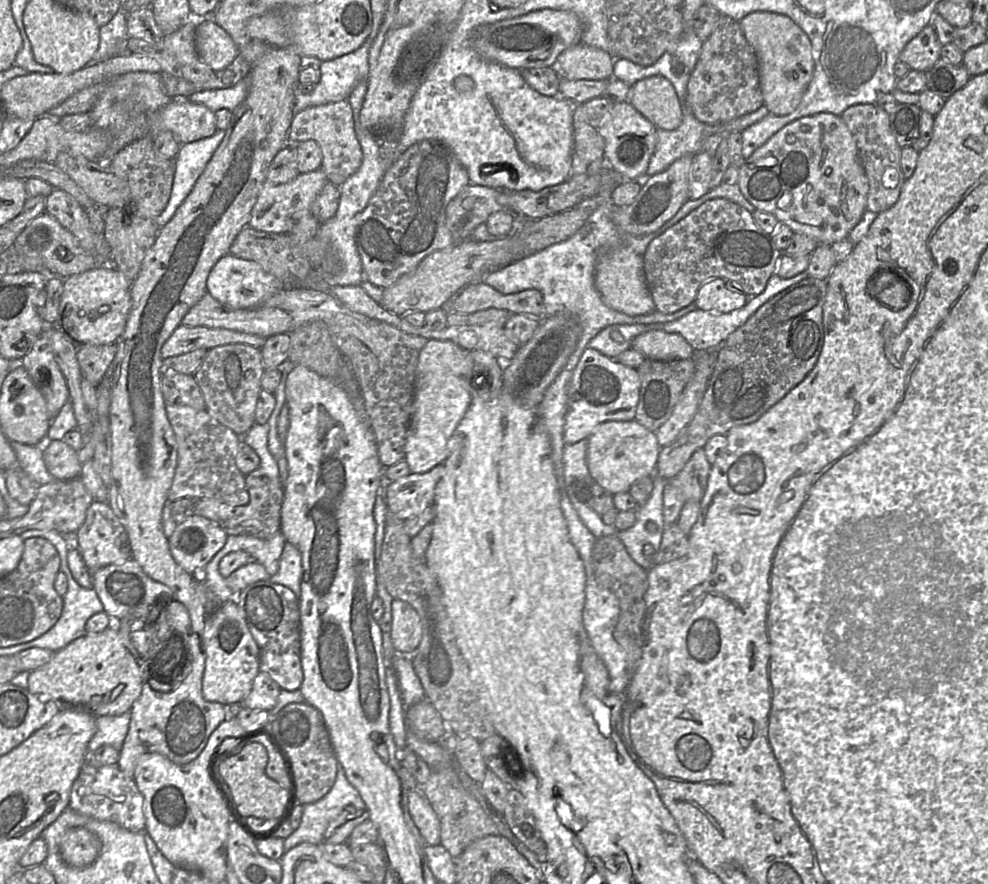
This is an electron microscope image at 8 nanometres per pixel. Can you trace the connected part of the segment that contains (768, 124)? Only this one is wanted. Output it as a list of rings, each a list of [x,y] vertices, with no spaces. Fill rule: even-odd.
[[[769,113],[760,121],[745,128],[741,132],[743,157],[749,158],[756,149],[765,144],[784,126],[791,123],[792,119],[789,119],[789,115],[776,116]]]

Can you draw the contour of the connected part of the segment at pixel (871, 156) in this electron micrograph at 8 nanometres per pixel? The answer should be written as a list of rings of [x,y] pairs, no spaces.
[[[856,104],[847,108],[841,119],[852,133],[858,156],[869,181],[867,210],[879,214],[890,209],[899,199],[906,181],[900,165],[902,148],[890,128],[890,115],[877,104]]]

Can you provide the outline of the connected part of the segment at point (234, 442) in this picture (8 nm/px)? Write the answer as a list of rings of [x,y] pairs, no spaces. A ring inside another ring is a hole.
[[[165,402],[165,410],[177,442],[177,466],[168,500],[201,498],[218,500],[231,506],[246,505],[249,495],[245,476],[235,462],[241,437],[213,418],[207,409],[196,410]]]

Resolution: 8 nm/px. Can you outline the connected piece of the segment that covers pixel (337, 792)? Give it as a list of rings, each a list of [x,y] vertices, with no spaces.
[[[338,762],[334,785],[318,801],[303,805],[300,826],[284,840],[284,852],[303,842],[315,845],[323,843],[328,825],[347,806],[353,806],[358,812],[367,812],[358,790],[350,784],[342,765]]]

